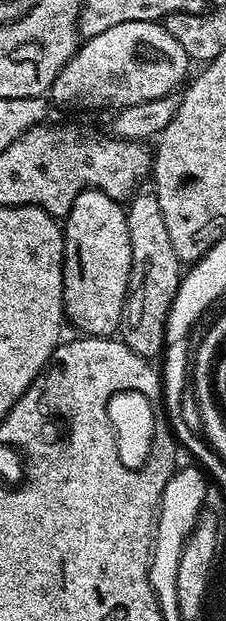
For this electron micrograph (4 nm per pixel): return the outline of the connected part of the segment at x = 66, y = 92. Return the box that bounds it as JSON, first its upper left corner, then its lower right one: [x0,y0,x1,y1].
[49,21,191,109]

